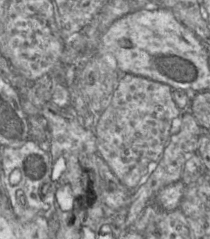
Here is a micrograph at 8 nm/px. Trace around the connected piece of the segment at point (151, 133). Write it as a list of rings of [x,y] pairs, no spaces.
[[[124,73],[109,105],[97,116],[94,127],[97,152],[119,181],[131,191],[150,173],[171,134],[175,133],[183,111],[176,105],[172,91],[167,84]]]

